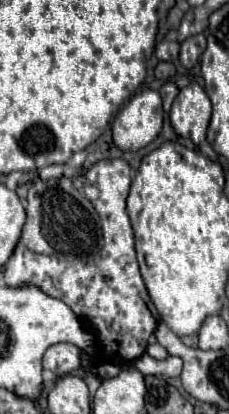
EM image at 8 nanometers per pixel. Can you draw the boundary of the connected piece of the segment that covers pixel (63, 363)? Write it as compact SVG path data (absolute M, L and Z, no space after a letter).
M54 344L44 352L44 368L56 376L70 374L82 368L82 350L74 344Z

